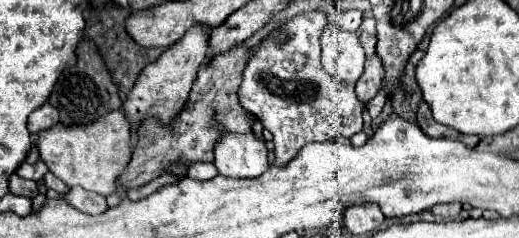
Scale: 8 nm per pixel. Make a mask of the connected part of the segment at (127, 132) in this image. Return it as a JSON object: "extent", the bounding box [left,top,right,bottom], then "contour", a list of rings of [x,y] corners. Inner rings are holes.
{"extent":[35,111,131,197],"contour":[[[111,111],[105,115],[105,119],[87,123],[85,127],[69,127],[57,123],[49,131],[37,135],[35,147],[39,151],[39,159],[67,187],[79,185],[87,191],[107,197],[117,189],[115,179],[131,159],[131,127],[123,111]]]}

